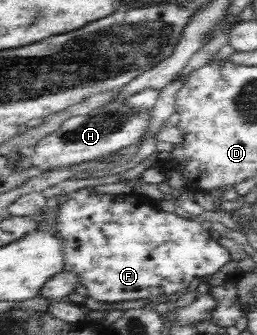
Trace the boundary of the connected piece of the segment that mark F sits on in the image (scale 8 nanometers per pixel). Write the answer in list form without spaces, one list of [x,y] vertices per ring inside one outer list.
[[[86,186],[79,190],[66,193],[65,196],[58,198],[58,214],[56,214],[55,224],[52,226],[56,228],[58,233],[66,239],[66,266],[65,270],[76,273],[82,277],[82,286],[85,288],[88,297],[98,300],[98,302],[124,302],[129,300],[136,300],[139,298],[152,298],[160,295],[171,295],[186,289],[188,284],[194,278],[200,278],[206,275],[212,275],[219,271],[228,261],[231,261],[230,250],[218,244],[216,240],[211,237],[211,231],[203,229],[200,223],[186,218],[182,218],[182,214],[175,214],[164,212],[154,205],[154,199],[144,196],[143,194],[124,193],[124,194],[106,194],[106,192],[98,192],[94,186]]]

